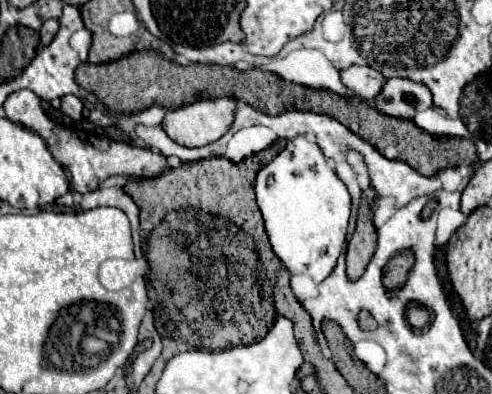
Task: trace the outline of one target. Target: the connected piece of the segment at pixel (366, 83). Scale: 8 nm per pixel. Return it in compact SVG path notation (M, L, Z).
M350 65L342 69L340 79L348 89L352 89L364 101L374 99L386 81L384 77L380 77L380 73L376 73L376 69L360 67L360 65Z

